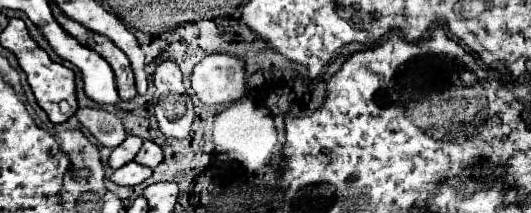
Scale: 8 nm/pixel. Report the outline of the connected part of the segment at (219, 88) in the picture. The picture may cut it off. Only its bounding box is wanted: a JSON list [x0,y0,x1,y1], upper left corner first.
[190,54,244,104]

